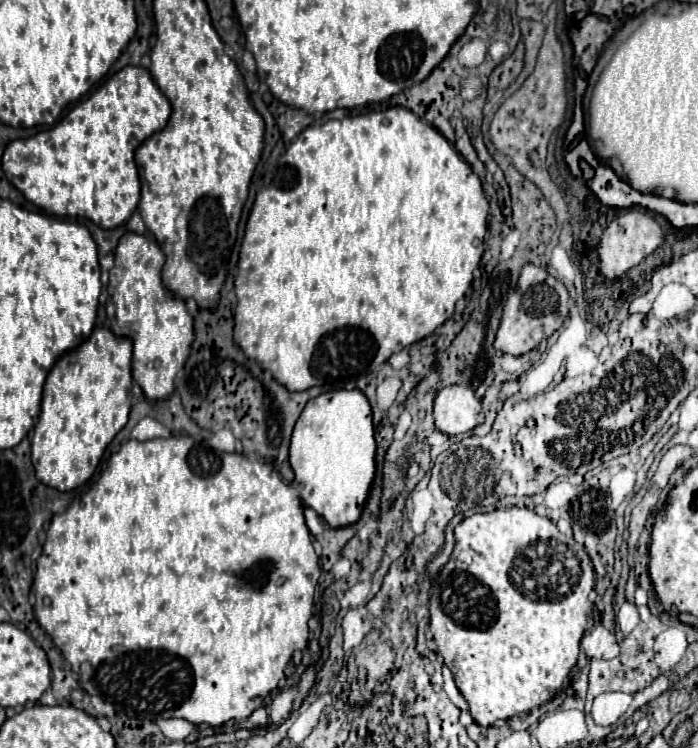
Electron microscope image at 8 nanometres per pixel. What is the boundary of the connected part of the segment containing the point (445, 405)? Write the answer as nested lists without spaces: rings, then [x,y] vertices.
[[[446,386],[434,398],[434,424],[440,432],[454,436],[470,432],[484,422],[480,400],[466,386]]]

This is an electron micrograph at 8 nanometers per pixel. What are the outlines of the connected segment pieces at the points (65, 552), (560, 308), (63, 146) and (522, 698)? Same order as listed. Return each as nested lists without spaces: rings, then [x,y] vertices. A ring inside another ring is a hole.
[[[334,390],[334,392],[326,392],[326,394],[320,394],[318,398],[310,400],[306,404],[306,408],[302,410],[296,426],[294,426],[294,434],[292,434],[292,442],[290,442],[290,466],[296,474],[294,482],[292,484],[284,484],[280,480],[280,474],[276,468],[268,466],[266,462],[260,462],[260,460],[250,460],[248,456],[242,456],[242,454],[228,454],[228,452],[220,452],[220,450],[212,450],[212,448],[206,448],[202,444],[194,444],[190,446],[190,436],[170,436],[170,438],[154,438],[154,440],[146,440],[146,442],[138,442],[138,440],[128,440],[120,446],[118,452],[114,452],[110,458],[108,458],[108,464],[104,468],[104,472],[100,474],[100,478],[96,480],[96,484],[84,492],[82,496],[74,498],[72,504],[66,508],[66,512],[62,514],[54,514],[52,516],[52,522],[50,522],[50,528],[46,532],[46,542],[42,544],[42,554],[40,558],[36,560],[36,576],[34,576],[34,596],[36,596],[36,604],[34,604],[34,614],[36,614],[36,620],[38,624],[50,634],[50,638],[54,640],[54,644],[60,648],[62,656],[70,662],[72,666],[72,672],[80,672],[80,664],[82,662],[90,662],[96,670],[98,670],[98,678],[96,678],[96,688],[102,696],[102,700],[110,702],[118,714],[124,714],[128,718],[146,718],[146,720],[160,720],[160,718],[184,718],[192,724],[212,724],[212,726],[222,726],[224,722],[228,720],[242,720],[242,718],[248,718],[258,706],[264,704],[266,696],[270,694],[270,690],[278,688],[278,682],[284,678],[284,668],[286,664],[292,660],[292,654],[296,650],[304,650],[304,646],[308,644],[308,620],[312,616],[312,604],[314,604],[314,592],[316,592],[316,584],[318,584],[318,578],[320,578],[320,568],[318,568],[318,556],[314,552],[314,546],[310,542],[310,532],[306,528],[306,522],[304,522],[304,506],[312,506],[330,526],[334,528],[340,528],[340,526],[348,526],[352,522],[356,522],[362,514],[362,502],[366,502],[366,490],[370,490],[372,486],[372,480],[374,480],[374,472],[376,472],[376,462],[374,462],[374,454],[376,454],[376,442],[374,442],[374,430],[372,430],[372,410],[370,410],[370,404],[368,404],[368,398],[358,392],[358,390]]]
[[[526,264],[522,268],[516,292],[508,298],[504,306],[504,314],[496,332],[494,348],[512,356],[522,356],[538,348],[542,340],[546,340],[554,330],[562,326],[564,318],[568,316],[568,298],[570,296],[568,296],[566,286],[554,276],[550,276],[544,266]]]
[[[124,66],[94,90],[88,100],[78,102],[64,114],[52,128],[30,138],[12,140],[4,150],[2,170],[10,184],[38,208],[62,218],[82,216],[102,228],[116,228],[132,216],[140,200],[140,178],[134,164],[134,150],[138,148],[138,142],[144,142],[150,134],[162,130],[166,118],[170,118],[170,102],[158,90],[150,72],[142,66]]]
[[[518,506],[472,514],[454,528],[456,542],[452,556],[432,584],[430,630],[434,634],[436,652],[450,668],[458,690],[468,702],[472,718],[480,726],[492,726],[496,720],[508,720],[514,714],[530,712],[552,700],[570,670],[576,666],[582,634],[594,625],[594,606],[589,595],[594,589],[596,576],[584,546],[574,538],[560,534],[556,548],[548,550],[548,564],[532,570],[532,578],[528,578],[530,570],[526,572],[516,564],[520,552],[522,562],[528,562],[526,548],[542,540],[542,536],[552,536],[552,528],[556,526],[548,518]]]

